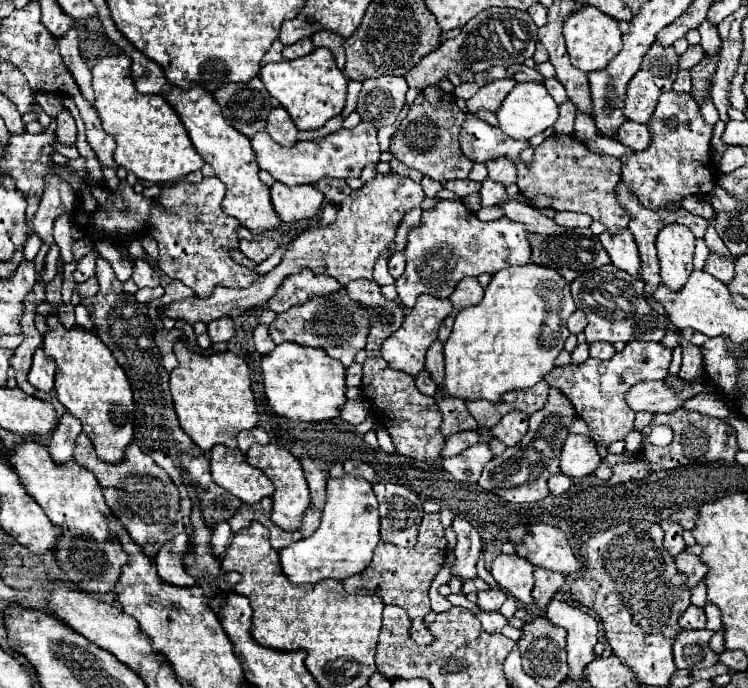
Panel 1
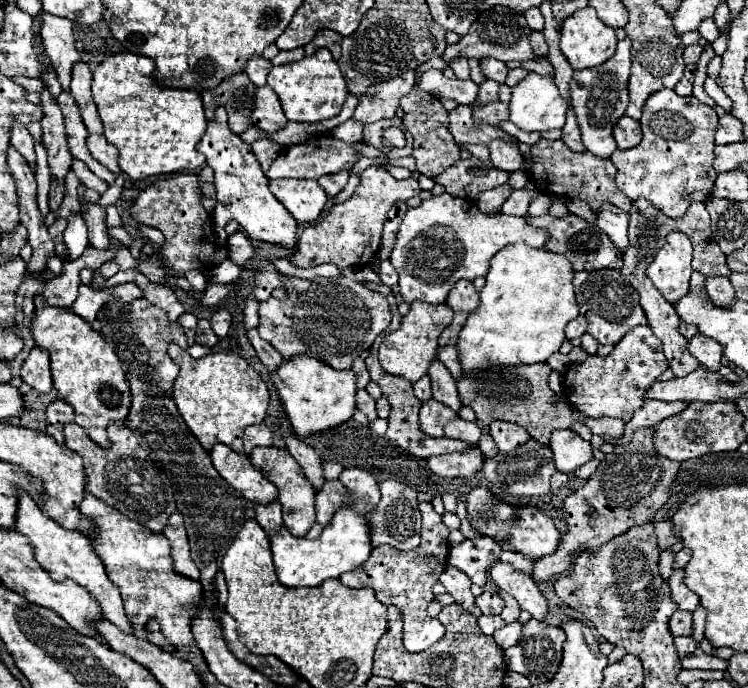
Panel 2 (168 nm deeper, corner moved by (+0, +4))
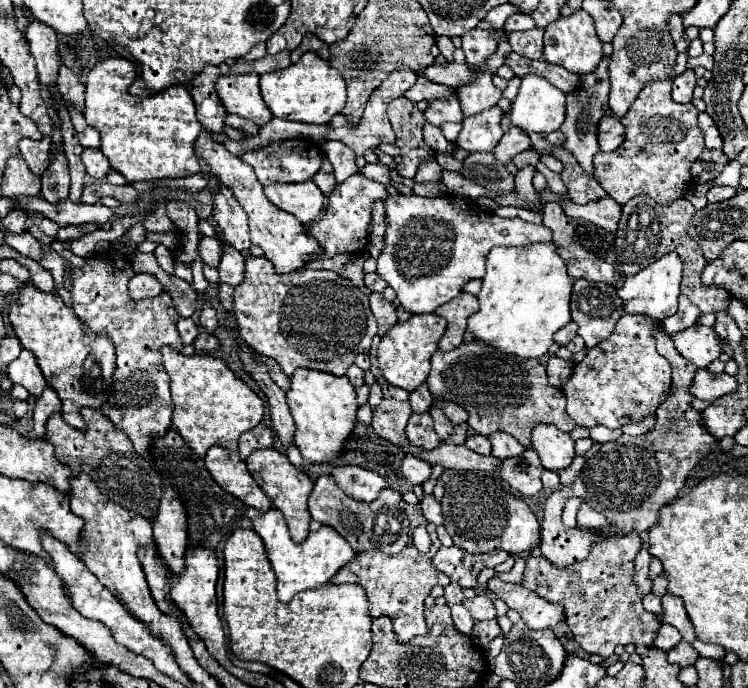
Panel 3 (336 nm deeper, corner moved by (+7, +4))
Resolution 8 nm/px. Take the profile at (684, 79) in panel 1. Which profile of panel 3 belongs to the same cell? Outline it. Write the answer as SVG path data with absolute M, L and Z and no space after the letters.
M685 69L685 73L677 75L673 79L673 99L677 103L689 103L693 99L693 89L695 89L695 73L693 69Z

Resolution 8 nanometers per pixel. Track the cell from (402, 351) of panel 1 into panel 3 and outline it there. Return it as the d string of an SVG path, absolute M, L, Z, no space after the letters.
M419 313L411 315L411 319L405 323L395 323L395 327L391 327L379 343L379 369L383 377L391 385L405 391L413 391L415 387L425 383L431 369L431 355L437 351L437 341L445 333L445 327L445 319L441 319L437 313Z

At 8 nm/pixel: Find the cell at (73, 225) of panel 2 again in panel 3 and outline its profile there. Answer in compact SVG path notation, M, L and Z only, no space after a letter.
M63 149L51 161L49 169L41 175L41 181L43 181L41 197L47 199L49 203L59 203L69 197L69 169Z

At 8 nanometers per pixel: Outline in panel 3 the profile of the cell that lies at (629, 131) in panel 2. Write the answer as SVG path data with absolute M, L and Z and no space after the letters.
M605 115L599 123L599 145L601 151L615 151L625 139L625 129L621 127L621 121L613 115Z

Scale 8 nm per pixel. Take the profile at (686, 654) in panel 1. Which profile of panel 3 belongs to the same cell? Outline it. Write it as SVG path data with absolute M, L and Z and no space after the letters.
M681 641L677 647L673 647L673 651L669 651L669 663L677 663L679 667L689 667L699 659L699 653L685 641Z

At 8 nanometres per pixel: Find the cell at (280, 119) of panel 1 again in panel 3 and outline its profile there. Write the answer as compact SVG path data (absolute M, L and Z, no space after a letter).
M257 73L223 75L217 79L217 93L229 113L241 115L259 127L273 119L269 107L261 97Z

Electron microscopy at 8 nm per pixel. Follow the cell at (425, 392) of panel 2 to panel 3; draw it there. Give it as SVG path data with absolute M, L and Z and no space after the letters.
M423 383L419 389L411 391L411 393L409 393L409 401L411 401L411 407L413 407L415 413L429 411L431 401L433 401L433 397L431 397L431 393L429 393L429 387Z

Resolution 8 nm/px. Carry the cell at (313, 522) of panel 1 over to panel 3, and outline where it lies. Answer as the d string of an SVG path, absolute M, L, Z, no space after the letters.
M321 475L309 495L309 513L321 525L333 527L343 535L355 551L377 549L383 553L399 553L409 543L409 519L401 507L401 493L387 487L381 491L379 499L373 503L359 503L347 497L331 475Z

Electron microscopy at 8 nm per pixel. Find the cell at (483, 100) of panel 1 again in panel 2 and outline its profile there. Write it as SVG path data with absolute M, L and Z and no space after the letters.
M496 101L488 107L472 107L472 119L474 123L488 123L492 127L500 127L500 123L508 121L508 105L504 105L502 101Z

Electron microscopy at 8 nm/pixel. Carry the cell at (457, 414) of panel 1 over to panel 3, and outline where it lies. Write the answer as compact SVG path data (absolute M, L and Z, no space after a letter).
M429 411L425 413L413 413L409 417L407 423L407 435L409 441L423 447L423 449L435 449L441 441L437 437L437 433L433 431L433 419L429 415Z

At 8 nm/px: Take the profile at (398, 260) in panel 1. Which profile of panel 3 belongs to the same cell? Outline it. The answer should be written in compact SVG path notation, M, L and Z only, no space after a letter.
M367 273L365 275L365 287L369 289L369 291L383 291L385 287L387 287L387 283L377 275L377 273Z

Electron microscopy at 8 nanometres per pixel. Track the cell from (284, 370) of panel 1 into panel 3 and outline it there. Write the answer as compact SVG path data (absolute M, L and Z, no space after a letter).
M297 369L289 381L291 387L287 391L287 405L297 427L295 445L307 463L323 463L335 459L343 451L343 443L357 421L355 387L347 377L335 377L331 373L313 369Z

